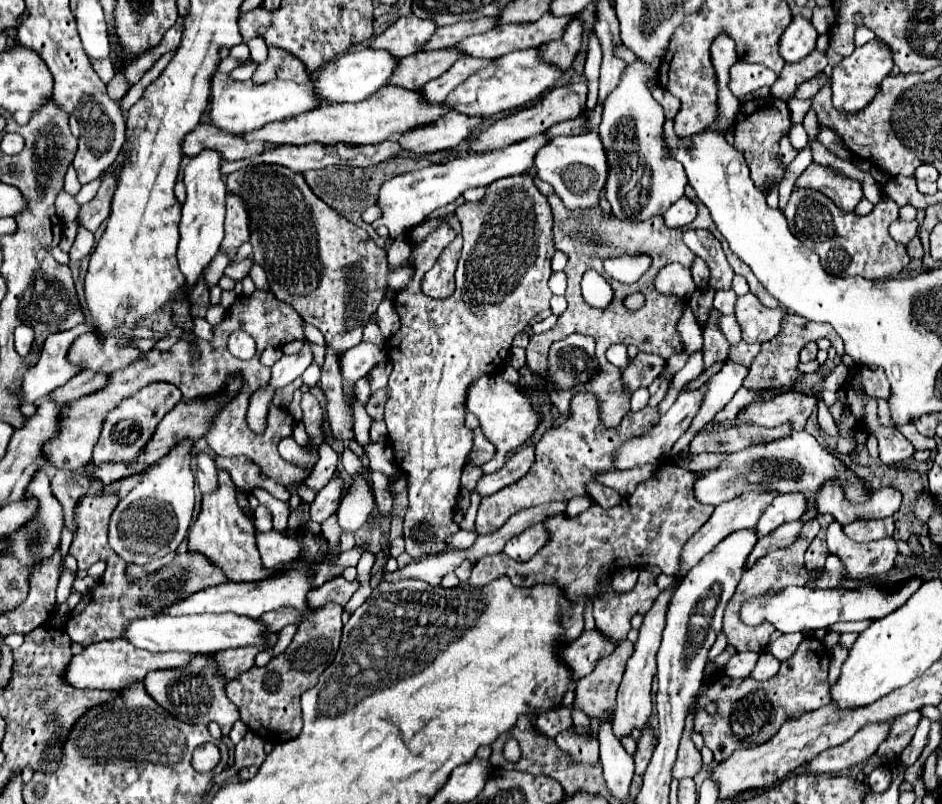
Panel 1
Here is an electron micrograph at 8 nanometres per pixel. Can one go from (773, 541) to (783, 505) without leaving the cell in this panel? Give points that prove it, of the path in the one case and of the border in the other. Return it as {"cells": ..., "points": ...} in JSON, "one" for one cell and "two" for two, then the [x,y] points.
{"cells":"two","points":[[759,538],[763,538],[764,536],[766,536],[766,534],[776,531],[776,528],[782,527],[784,524],[802,520]]}

